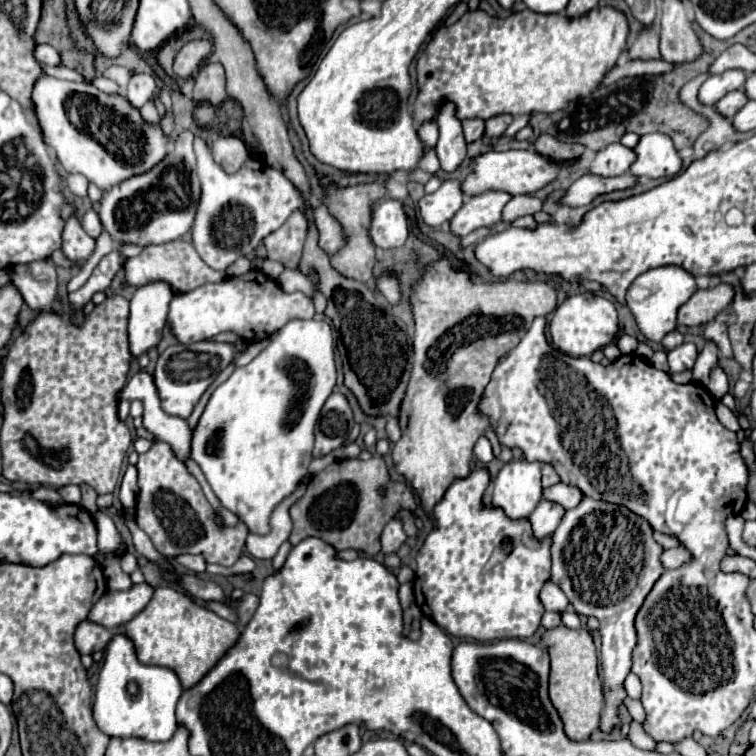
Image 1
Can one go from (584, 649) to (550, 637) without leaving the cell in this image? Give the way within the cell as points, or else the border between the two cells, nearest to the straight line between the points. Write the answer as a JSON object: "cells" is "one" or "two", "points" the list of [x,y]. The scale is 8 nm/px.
{"cells":"one","points":[[567,649]]}

